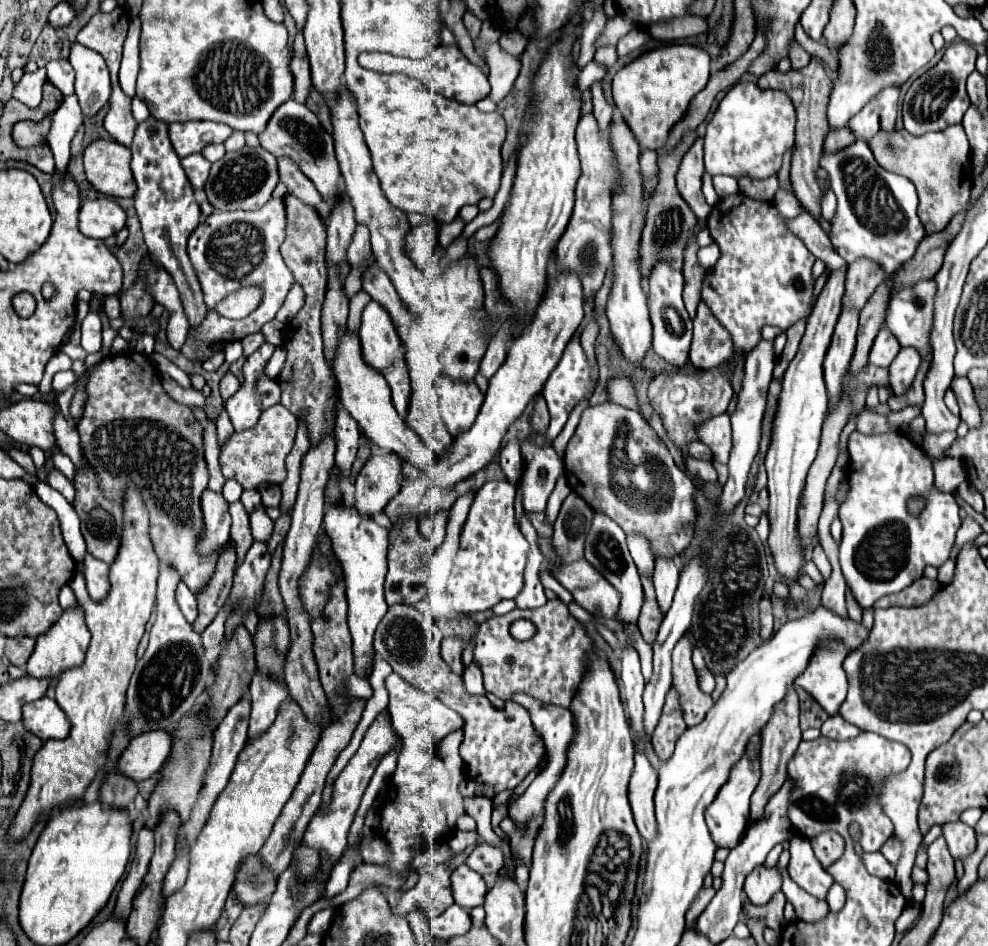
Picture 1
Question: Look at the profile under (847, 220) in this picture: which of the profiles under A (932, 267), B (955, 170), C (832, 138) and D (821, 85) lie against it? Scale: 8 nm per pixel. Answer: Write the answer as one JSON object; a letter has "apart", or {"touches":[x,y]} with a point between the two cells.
{"A":{"touches":[913,256]},"B":{"touches":[902,176]},"C":{"touches":[840,149]},"D":{"touches":[819,158]}}

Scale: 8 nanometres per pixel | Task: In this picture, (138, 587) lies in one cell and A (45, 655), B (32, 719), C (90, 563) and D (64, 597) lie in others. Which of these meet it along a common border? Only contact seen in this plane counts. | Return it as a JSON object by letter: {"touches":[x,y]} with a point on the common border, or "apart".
{"A":{"touches":[88,643]},"B":{"touches":[67,719]},"C":{"touches":[88,591]},"D":{"touches":[73,592]}}

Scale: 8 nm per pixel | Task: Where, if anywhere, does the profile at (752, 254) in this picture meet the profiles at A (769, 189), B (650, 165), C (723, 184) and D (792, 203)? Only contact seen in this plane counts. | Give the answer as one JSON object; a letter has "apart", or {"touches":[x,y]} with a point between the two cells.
{"A":{"touches":[755,198]},"B":"apart","C":{"touches":[730,194]},"D":{"touches":[778,209]}}

